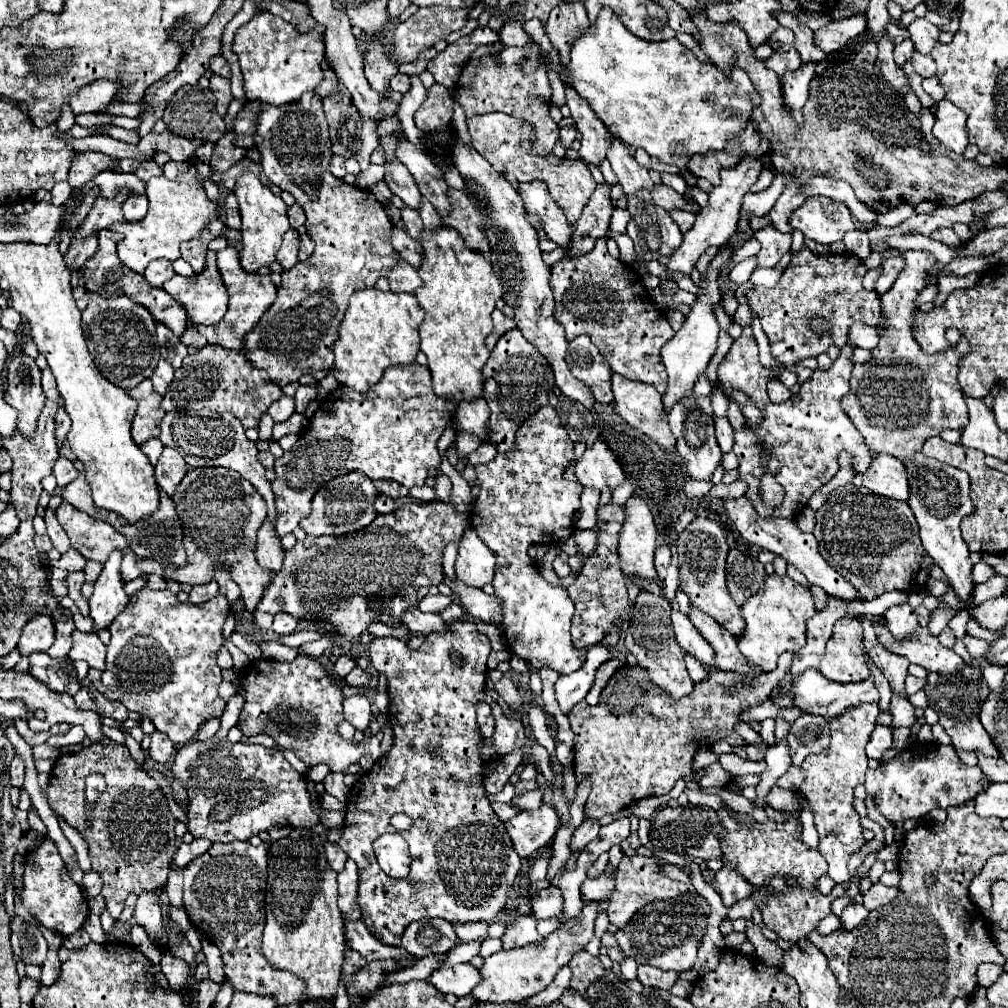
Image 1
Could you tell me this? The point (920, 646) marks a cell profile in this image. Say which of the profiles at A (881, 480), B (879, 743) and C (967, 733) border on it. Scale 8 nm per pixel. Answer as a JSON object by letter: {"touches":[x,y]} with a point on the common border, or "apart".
{"A":"apart","B":"apart","C":{"touches":[947,675]}}

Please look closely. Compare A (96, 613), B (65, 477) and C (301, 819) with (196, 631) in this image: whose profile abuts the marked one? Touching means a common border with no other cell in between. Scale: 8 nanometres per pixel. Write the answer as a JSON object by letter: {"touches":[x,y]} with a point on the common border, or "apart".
{"A":{"touches":[118,614]},"B":"apart","C":{"touches":[186,744]}}

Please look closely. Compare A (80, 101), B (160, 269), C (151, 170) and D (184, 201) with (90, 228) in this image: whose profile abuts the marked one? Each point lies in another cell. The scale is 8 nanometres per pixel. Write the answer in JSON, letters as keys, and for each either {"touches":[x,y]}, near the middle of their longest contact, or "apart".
{"A":"apart","B":"apart","C":"apart","D":{"touches":[116,224]}}

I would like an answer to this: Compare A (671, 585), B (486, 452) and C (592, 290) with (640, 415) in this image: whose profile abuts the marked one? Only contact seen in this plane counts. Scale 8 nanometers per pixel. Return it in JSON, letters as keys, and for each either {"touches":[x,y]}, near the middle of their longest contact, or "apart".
{"A":"apart","B":"apart","C":{"touches":[638,381]}}

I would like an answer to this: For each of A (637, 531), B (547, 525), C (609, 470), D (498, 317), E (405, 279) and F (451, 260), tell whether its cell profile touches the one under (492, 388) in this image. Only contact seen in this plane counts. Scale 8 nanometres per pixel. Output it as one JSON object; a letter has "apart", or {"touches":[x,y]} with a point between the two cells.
{"A":"apart","B":{"touches":[520,426]},"C":"apart","D":{"touches":[501,336]},"E":"apart","F":{"touches":[483,374]}}

